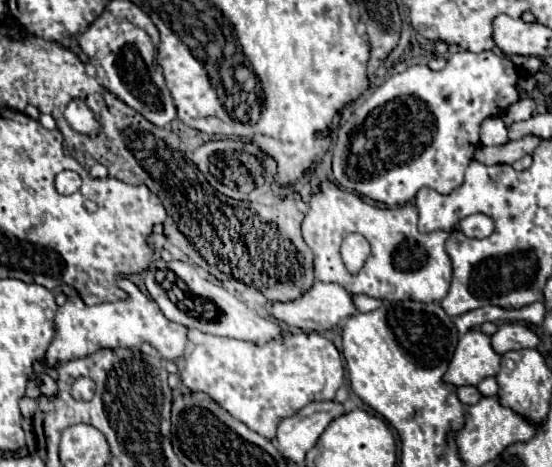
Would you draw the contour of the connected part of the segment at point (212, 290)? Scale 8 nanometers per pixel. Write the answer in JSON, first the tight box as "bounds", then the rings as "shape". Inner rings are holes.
{"bounds":[145,261,289,345],"shape":[[[153,261],[153,265],[151,265],[149,271],[145,273],[145,285],[147,285],[149,295],[151,295],[151,297],[155,299],[155,303],[161,307],[163,315],[165,315],[167,319],[175,321],[175,323],[181,323],[181,325],[189,327],[189,329],[199,329],[199,331],[203,331],[203,333],[211,333],[211,335],[233,337],[233,339],[239,339],[239,341],[251,341],[251,343],[255,343],[255,345],[265,345],[267,341],[271,341],[271,339],[281,339],[283,335],[289,333],[289,331],[283,329],[279,323],[273,323],[273,321],[269,321],[269,319],[259,317],[259,315],[257,315],[255,311],[251,311],[245,303],[241,303],[239,299],[235,299],[233,295],[229,295],[223,287],[217,287],[217,285],[209,283],[209,281],[203,279],[199,273],[191,273],[191,265],[189,265],[189,263],[183,263],[183,261],[171,261],[171,263],[159,263],[159,265],[157,265],[157,263]],[[155,269],[169,269],[169,271],[173,271],[179,279],[183,279],[183,281],[187,283],[187,287],[191,289],[193,295],[213,301],[215,307],[217,307],[217,319],[213,319],[213,321],[197,319],[197,317],[191,317],[191,315],[187,315],[185,311],[181,311],[181,309],[179,309],[179,307],[167,297],[167,291],[155,281],[155,277],[153,277],[153,275],[155,275]]]}

